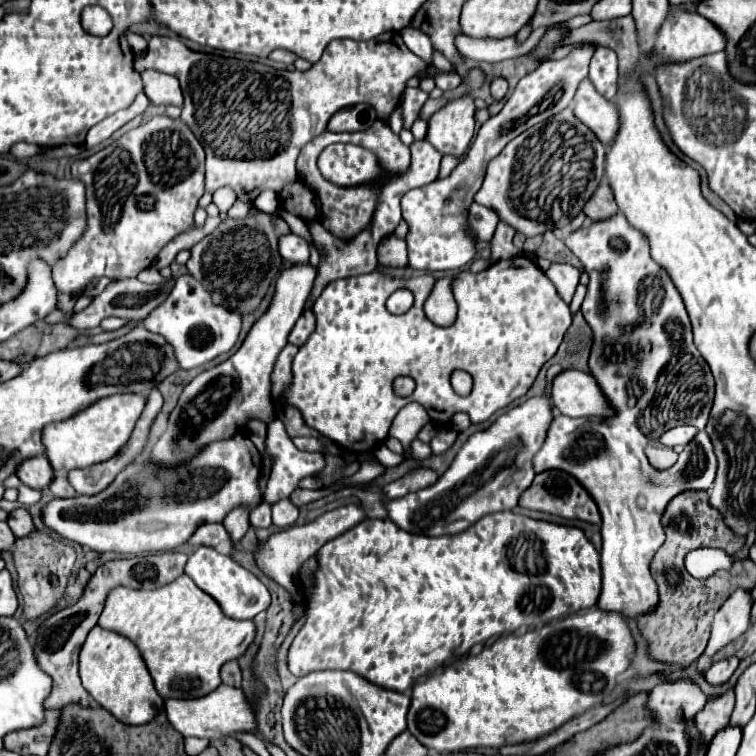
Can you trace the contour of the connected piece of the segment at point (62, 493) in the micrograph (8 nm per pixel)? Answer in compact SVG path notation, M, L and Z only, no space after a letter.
M53 477L51 485L49 485L49 491L51 491L55 497L69 497L69 491L73 491L73 487L69 485L67 477Z

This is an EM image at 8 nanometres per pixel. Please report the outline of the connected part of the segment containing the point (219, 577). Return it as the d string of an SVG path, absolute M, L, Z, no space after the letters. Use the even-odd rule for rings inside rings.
M202 546L189 557L185 573L197 583L199 589L203 589L205 593L209 593L219 607L225 611L225 615L235 617L239 620L253 619L259 611L265 611L269 607L271 595L269 589L245 567L241 567L235 559L231 559L229 555L221 555L211 547ZM261 599L267 599L261 603Z

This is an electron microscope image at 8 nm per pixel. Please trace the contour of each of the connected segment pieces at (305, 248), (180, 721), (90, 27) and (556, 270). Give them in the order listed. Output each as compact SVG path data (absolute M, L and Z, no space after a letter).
M295 233L279 237L279 253L289 263L307 263L309 261L309 245Z
M219 685L205 697L199 699L165 699L165 713L171 725L183 737L205 737L205 739L219 739L227 737L233 731L249 731L255 733L255 717L253 711L243 695L241 689Z
M87 7L81 13L81 25L87 33L97 35L97 37L105 37L111 29L113 29L113 21L109 17L109 13L101 7Z
M553 263L545 273L551 279L551 283L555 283L555 289L559 291L559 295L569 305L575 293L577 283L579 283L581 271L575 269L575 267L571 267L571 265Z

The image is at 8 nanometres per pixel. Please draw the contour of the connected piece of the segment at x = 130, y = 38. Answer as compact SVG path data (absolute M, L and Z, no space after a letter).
M133 31L126 32L127 41L134 52L139 52L147 48L146 39Z

